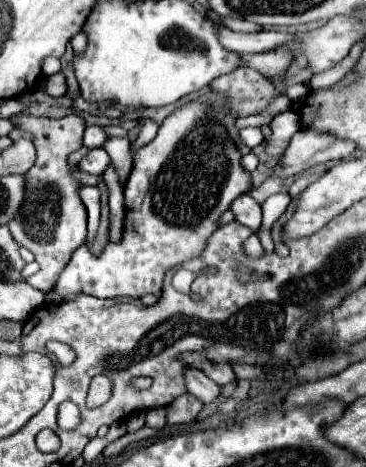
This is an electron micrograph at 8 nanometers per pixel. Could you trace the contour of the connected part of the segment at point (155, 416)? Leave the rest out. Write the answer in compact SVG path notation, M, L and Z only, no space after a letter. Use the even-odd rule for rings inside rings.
M159 407L155 409L151 409L149 413L147 413L147 427L153 427L153 429L161 429L167 423L166 419L166 408Z

